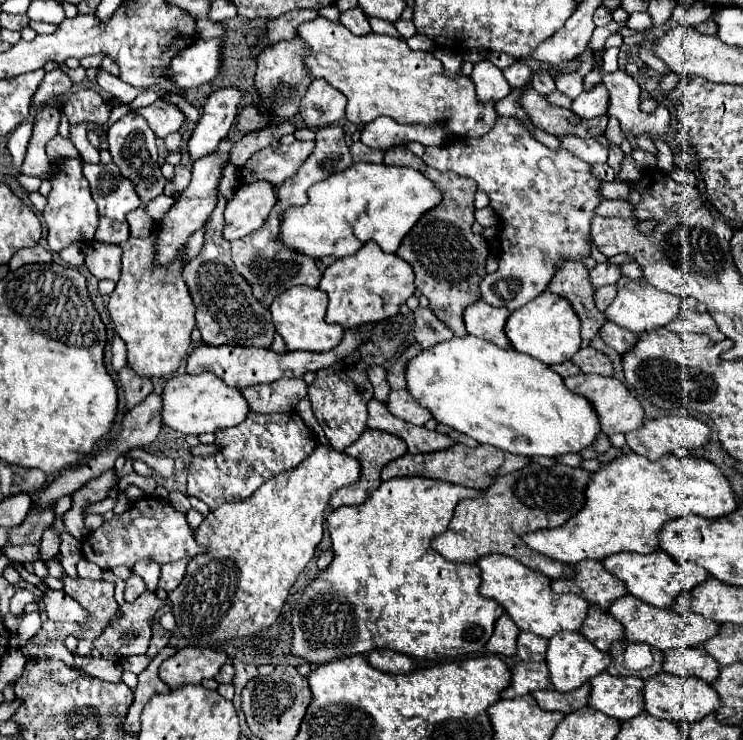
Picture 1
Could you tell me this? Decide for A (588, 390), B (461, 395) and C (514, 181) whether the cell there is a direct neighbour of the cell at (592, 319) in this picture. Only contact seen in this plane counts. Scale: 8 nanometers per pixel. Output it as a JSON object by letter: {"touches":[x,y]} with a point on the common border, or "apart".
{"A":"apart","B":"apart","C":{"touches":[559,266]}}

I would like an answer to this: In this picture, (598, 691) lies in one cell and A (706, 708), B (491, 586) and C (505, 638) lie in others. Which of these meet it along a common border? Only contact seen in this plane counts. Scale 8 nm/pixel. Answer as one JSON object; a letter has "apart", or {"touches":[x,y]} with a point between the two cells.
{"A":{"touches":[643,696]},"B":"apart","C":"apart"}

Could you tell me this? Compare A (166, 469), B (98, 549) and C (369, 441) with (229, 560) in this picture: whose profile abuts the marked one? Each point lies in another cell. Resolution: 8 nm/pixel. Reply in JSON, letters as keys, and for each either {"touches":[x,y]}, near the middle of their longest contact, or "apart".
{"A":"apart","B":{"touches":[200,544]},"C":{"touches":[347,484]}}

